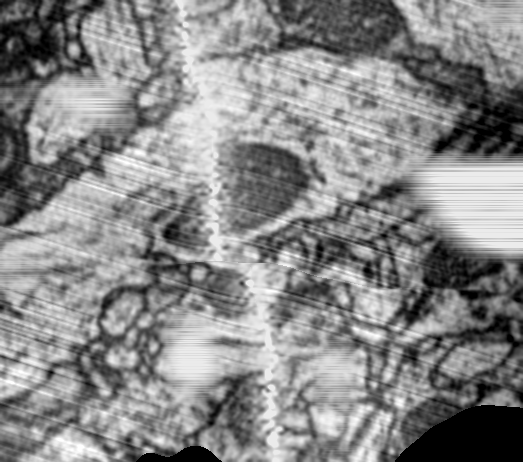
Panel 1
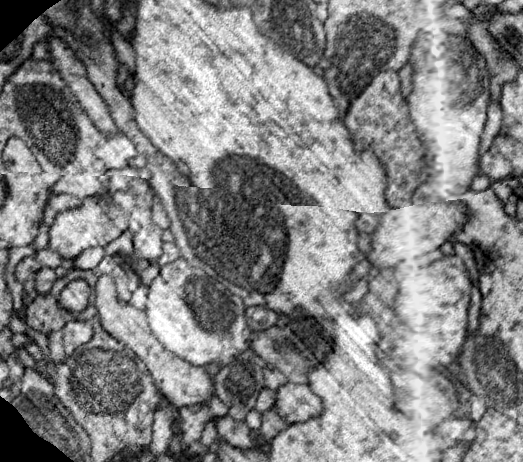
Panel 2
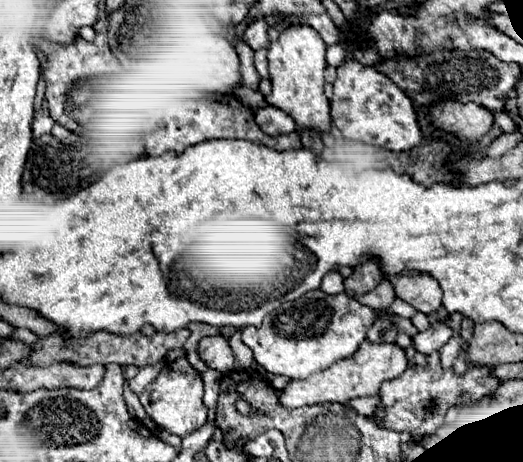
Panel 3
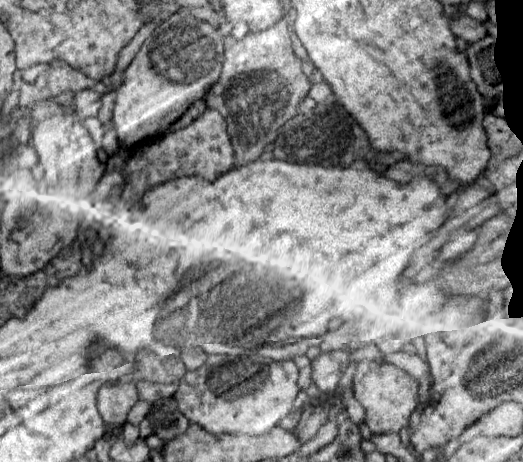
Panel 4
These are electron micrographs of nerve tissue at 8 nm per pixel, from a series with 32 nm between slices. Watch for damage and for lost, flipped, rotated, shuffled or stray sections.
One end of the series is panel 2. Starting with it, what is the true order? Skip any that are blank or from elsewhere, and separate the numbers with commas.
2, 4, 3, 1

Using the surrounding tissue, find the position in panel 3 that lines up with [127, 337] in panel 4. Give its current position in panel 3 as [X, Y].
[339, 250]

